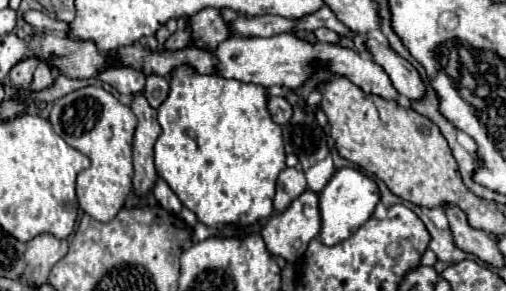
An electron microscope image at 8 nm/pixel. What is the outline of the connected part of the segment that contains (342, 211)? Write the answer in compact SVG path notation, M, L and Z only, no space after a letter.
M341 168L329 180L329 184L319 194L319 212L321 212L321 244L335 246L341 240L347 240L361 224L365 224L379 202L377 184L355 168Z

